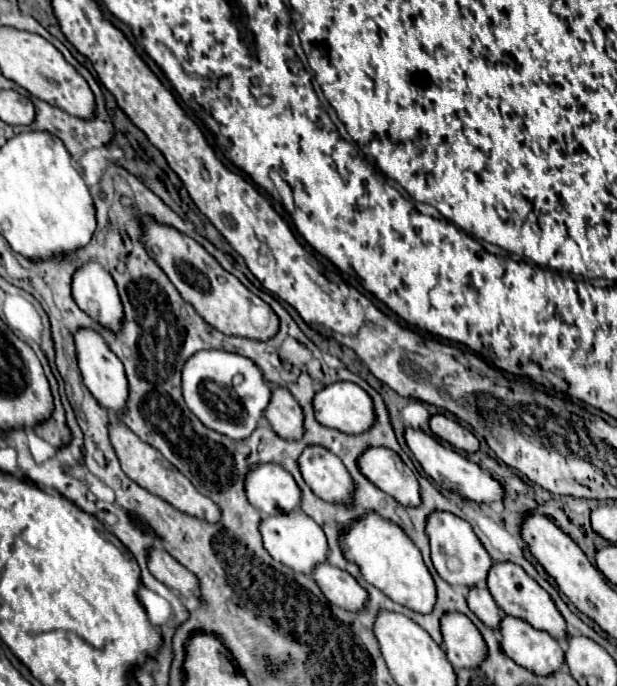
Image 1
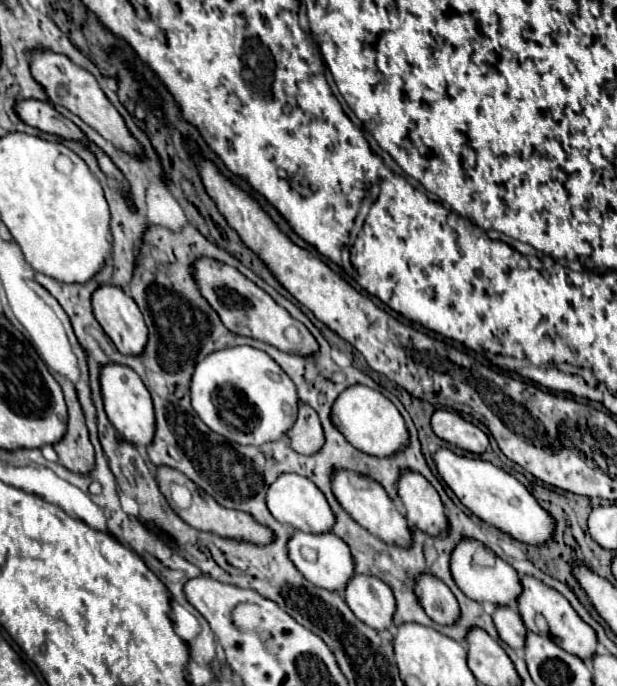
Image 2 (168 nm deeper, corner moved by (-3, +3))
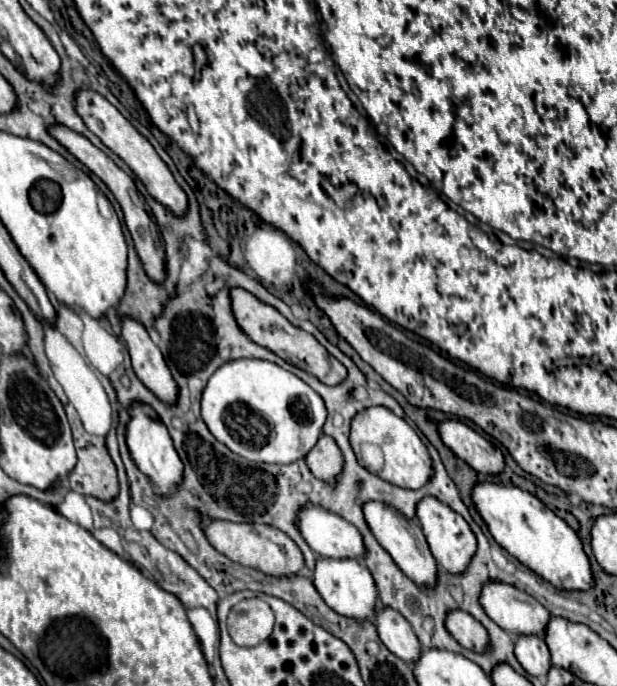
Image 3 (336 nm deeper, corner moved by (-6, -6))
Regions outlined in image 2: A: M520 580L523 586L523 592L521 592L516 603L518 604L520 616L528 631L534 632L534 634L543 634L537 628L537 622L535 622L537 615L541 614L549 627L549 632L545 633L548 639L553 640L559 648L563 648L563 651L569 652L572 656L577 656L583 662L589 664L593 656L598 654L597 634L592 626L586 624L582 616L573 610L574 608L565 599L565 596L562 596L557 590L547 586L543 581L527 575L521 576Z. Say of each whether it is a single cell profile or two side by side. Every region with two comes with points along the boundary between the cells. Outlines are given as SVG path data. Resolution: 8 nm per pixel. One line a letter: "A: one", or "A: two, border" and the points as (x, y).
A: one

